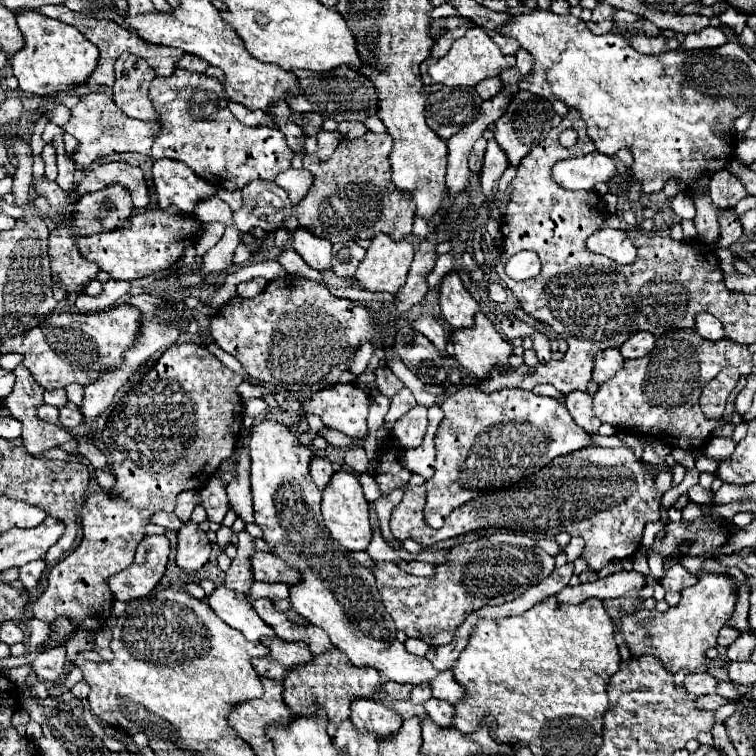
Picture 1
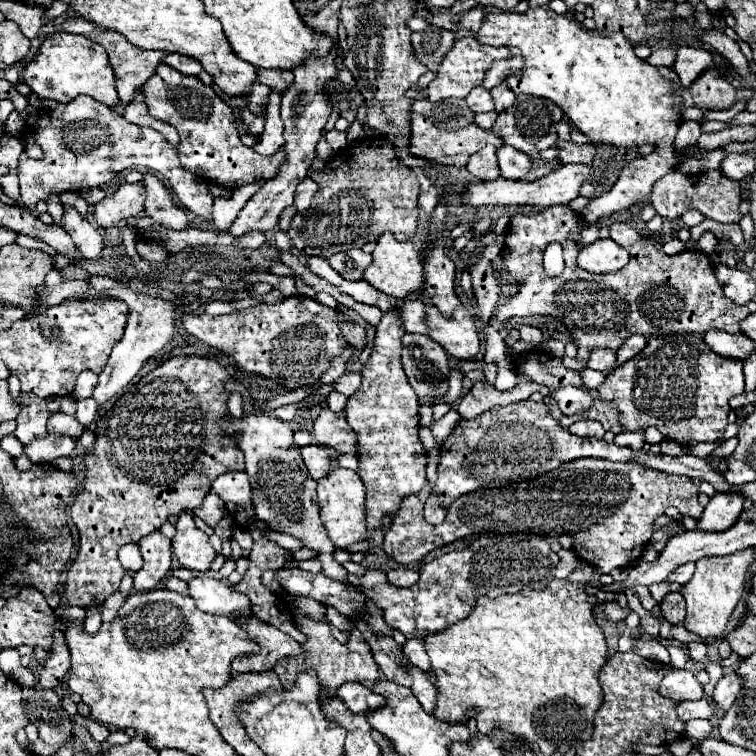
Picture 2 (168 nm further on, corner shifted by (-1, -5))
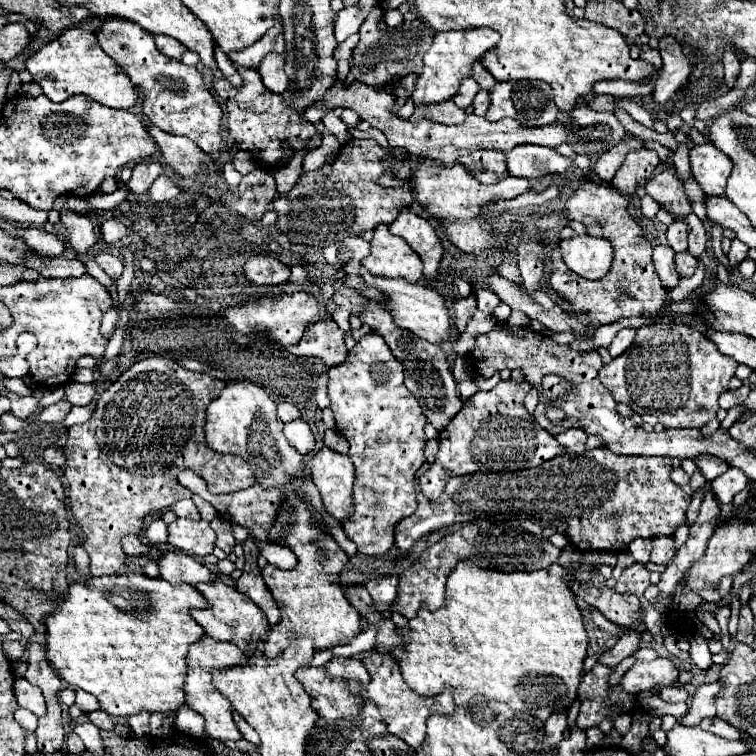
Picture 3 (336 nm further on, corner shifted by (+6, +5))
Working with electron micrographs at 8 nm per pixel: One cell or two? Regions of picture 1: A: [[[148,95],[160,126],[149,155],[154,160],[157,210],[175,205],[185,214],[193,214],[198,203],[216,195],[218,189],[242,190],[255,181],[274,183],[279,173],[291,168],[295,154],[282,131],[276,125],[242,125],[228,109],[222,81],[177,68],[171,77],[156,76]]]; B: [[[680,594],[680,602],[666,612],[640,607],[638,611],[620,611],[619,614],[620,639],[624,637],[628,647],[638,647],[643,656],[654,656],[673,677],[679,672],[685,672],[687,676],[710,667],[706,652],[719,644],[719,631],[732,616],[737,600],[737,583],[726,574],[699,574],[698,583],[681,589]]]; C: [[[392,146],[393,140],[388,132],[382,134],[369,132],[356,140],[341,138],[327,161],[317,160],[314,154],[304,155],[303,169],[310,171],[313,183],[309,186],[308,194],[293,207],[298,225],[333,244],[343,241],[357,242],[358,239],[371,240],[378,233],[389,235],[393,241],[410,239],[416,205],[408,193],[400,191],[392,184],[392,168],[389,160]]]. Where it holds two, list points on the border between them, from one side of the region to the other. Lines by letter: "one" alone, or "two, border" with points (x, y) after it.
A: two, border (154, 160), (163, 157), (177, 159), (185, 163), (199, 177), (209, 182), (216, 190)
B: one
C: one

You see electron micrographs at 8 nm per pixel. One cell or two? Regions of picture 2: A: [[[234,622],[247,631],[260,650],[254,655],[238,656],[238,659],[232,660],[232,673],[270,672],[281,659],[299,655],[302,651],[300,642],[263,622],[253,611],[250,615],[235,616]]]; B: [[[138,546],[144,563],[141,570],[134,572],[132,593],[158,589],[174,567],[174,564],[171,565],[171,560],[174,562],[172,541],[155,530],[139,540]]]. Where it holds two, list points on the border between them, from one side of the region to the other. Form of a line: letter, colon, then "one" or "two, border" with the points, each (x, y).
A: one
B: one

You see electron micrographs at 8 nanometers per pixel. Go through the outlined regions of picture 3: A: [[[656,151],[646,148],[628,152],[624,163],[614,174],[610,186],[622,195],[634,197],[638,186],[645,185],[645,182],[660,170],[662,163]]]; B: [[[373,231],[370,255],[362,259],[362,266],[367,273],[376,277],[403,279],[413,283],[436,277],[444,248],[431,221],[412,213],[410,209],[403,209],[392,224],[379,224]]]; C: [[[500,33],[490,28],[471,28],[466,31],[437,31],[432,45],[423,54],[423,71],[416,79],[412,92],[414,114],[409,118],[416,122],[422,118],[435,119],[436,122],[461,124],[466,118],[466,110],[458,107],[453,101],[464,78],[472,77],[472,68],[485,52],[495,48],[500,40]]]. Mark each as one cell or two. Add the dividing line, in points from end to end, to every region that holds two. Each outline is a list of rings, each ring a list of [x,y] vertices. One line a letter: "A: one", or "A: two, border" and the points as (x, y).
A: one
B: two, border (389, 225), (388, 228), (399, 235), (420, 258), (424, 265), (424, 278)
C: two, border (452, 98), (449, 97), (427, 104), (422, 103), (415, 107)

